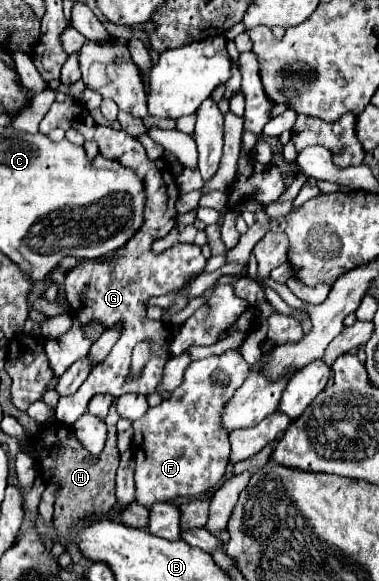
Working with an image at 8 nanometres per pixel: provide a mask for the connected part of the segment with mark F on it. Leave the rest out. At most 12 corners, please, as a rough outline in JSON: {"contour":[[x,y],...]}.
{"contour":[[237,349],[193,361],[133,421],[135,501],[203,495],[229,465]]}

